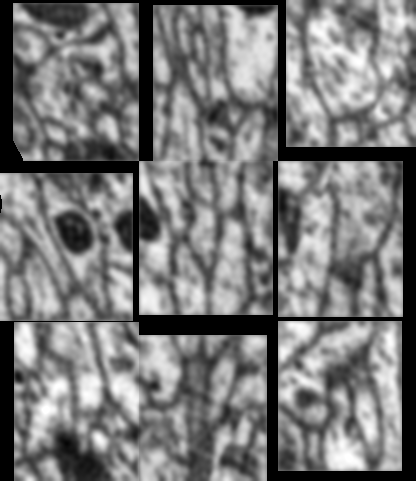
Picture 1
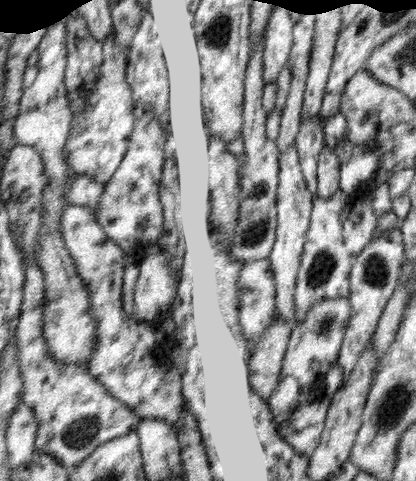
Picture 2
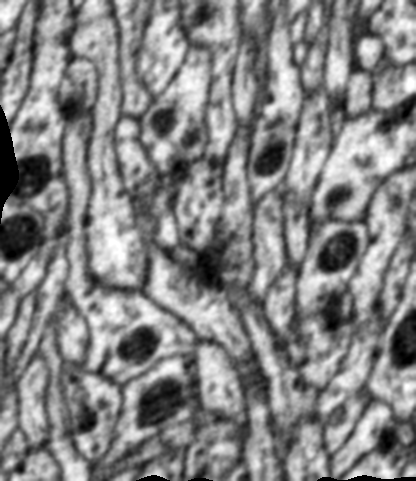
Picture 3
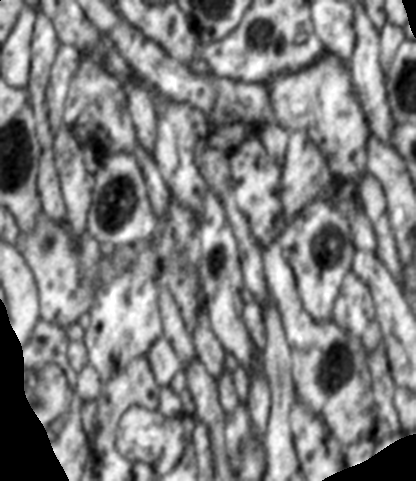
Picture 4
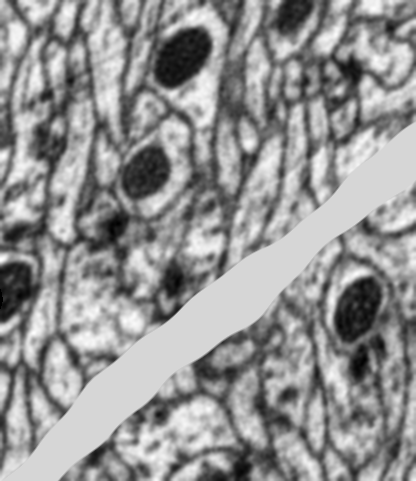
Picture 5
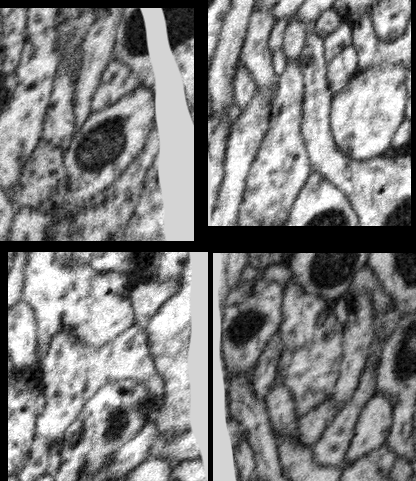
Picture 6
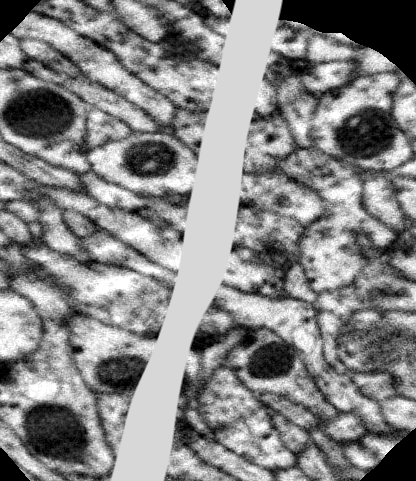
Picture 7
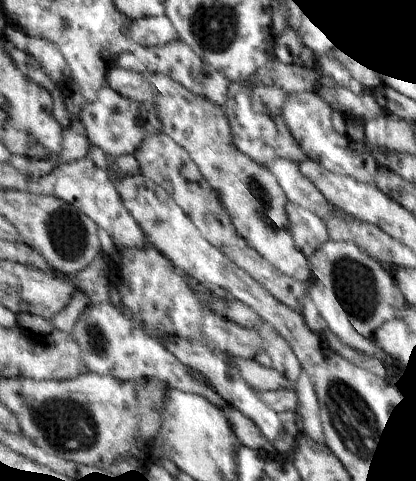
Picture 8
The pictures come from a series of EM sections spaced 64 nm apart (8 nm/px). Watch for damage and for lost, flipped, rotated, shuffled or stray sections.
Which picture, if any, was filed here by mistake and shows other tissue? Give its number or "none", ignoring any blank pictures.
none

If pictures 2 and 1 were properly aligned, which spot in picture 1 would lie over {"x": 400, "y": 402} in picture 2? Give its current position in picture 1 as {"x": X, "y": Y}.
{"x": 67, "y": 352}

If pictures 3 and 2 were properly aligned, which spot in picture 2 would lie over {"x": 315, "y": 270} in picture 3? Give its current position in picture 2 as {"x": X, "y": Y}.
{"x": 303, "y": 342}

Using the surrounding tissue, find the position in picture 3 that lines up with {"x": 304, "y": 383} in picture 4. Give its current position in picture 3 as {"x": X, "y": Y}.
{"x": 239, "y": 11}

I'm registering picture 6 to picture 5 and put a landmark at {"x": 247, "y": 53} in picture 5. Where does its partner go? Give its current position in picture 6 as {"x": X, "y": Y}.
{"x": 255, "y": 0}

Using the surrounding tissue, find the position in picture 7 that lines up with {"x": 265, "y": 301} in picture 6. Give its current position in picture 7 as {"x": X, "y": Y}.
{"x": 243, "y": 357}

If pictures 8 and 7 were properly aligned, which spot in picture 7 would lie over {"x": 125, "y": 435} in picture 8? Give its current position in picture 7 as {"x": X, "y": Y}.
{"x": 19, "y": 385}

